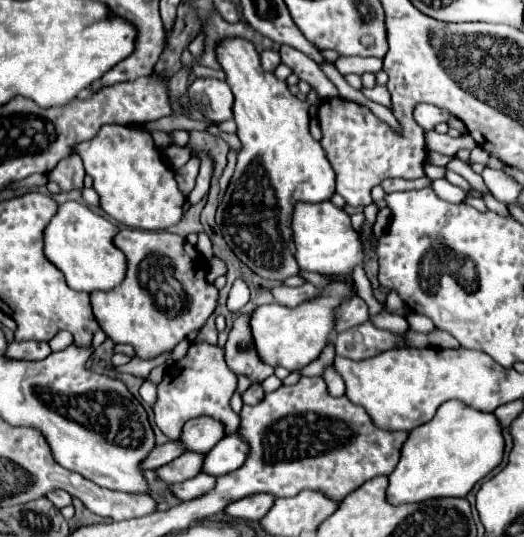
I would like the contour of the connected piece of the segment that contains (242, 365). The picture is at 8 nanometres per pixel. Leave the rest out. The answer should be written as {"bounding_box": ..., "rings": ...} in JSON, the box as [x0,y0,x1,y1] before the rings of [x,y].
{"bounding_box":[226,314,274,382],"rings":[[[240,314],[226,342],[226,364],[236,374],[246,374],[252,382],[262,382],[274,374],[274,368],[262,362],[250,334],[250,314]]]}

